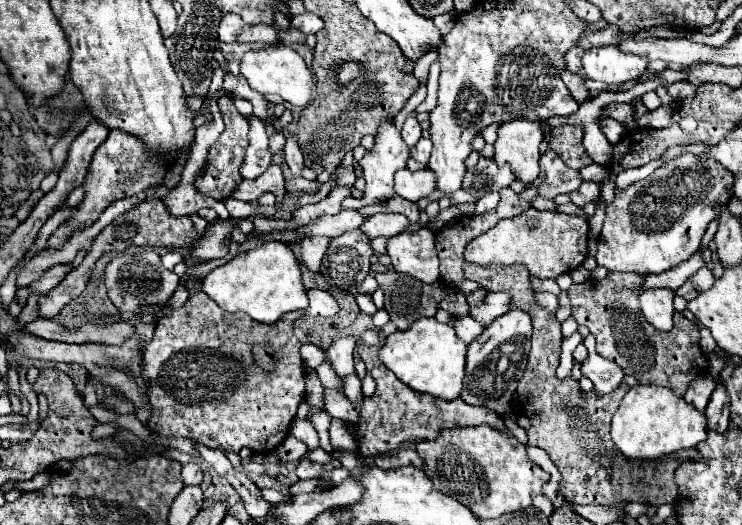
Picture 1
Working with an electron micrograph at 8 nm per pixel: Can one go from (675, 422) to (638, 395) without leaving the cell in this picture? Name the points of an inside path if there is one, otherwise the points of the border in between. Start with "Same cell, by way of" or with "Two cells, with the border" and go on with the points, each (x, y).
Same cell, by way of (650, 419)

